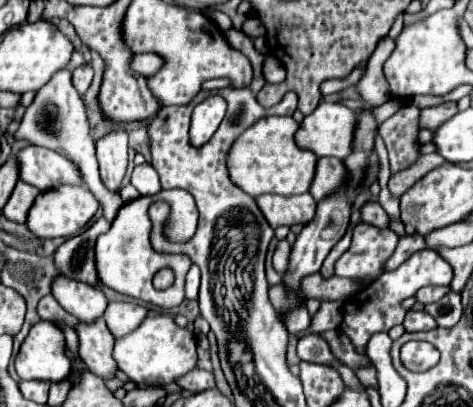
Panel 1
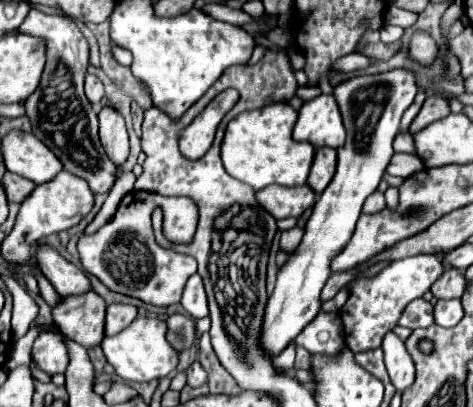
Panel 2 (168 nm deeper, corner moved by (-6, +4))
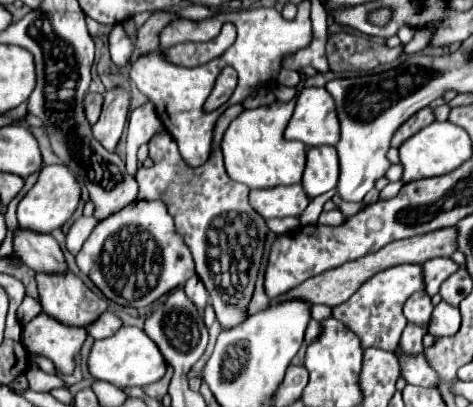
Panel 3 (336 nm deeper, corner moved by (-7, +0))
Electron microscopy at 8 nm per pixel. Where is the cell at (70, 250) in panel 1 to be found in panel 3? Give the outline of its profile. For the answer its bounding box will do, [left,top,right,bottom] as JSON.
[126,100,162,176]

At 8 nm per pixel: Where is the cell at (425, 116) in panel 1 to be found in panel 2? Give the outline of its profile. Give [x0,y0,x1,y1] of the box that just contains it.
[409,96,451,134]

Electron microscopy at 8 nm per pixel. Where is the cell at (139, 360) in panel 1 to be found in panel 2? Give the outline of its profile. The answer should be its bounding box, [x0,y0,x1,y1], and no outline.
[101,318,179,382]

